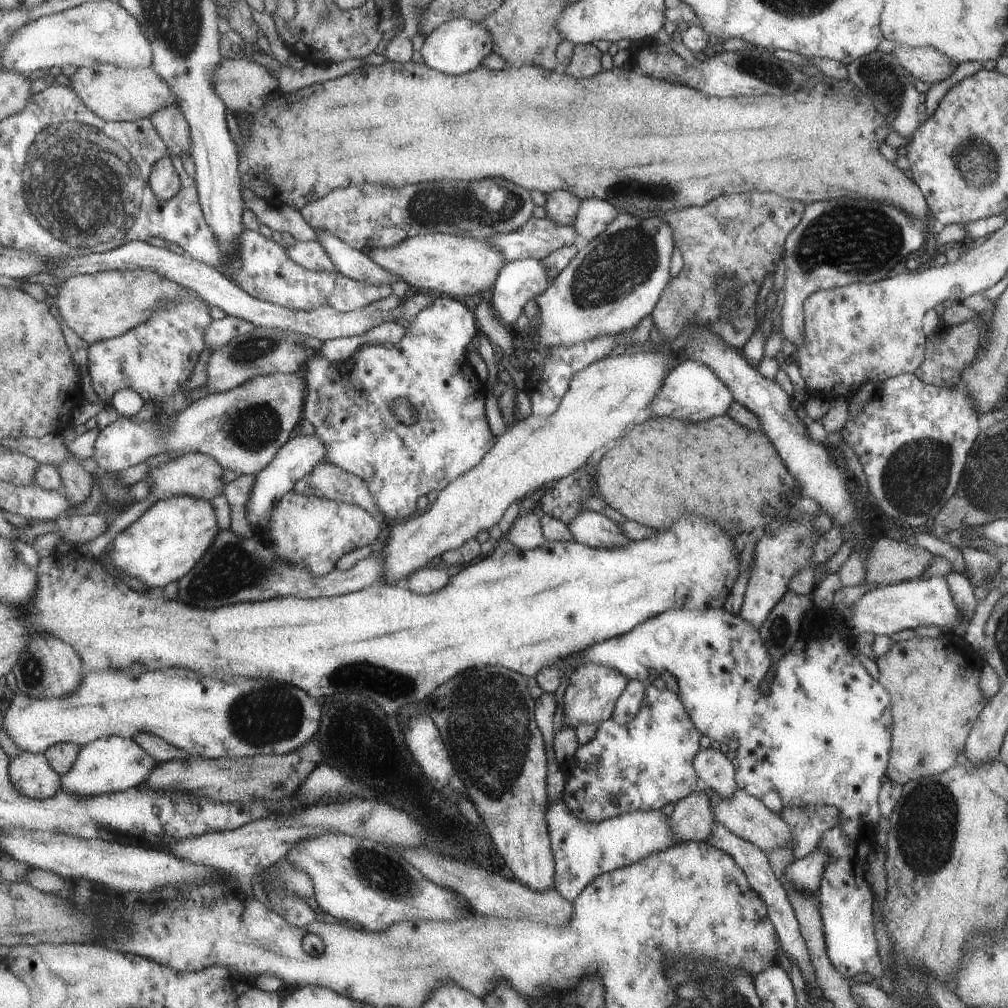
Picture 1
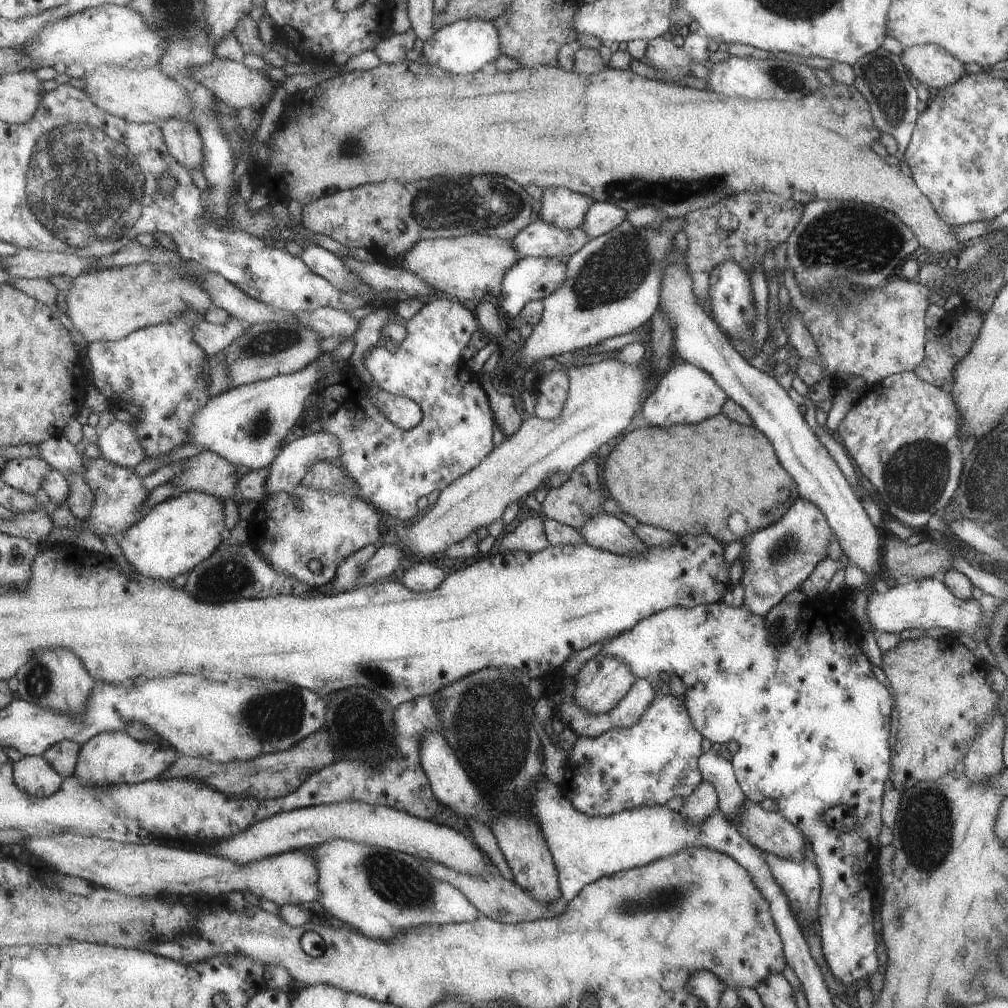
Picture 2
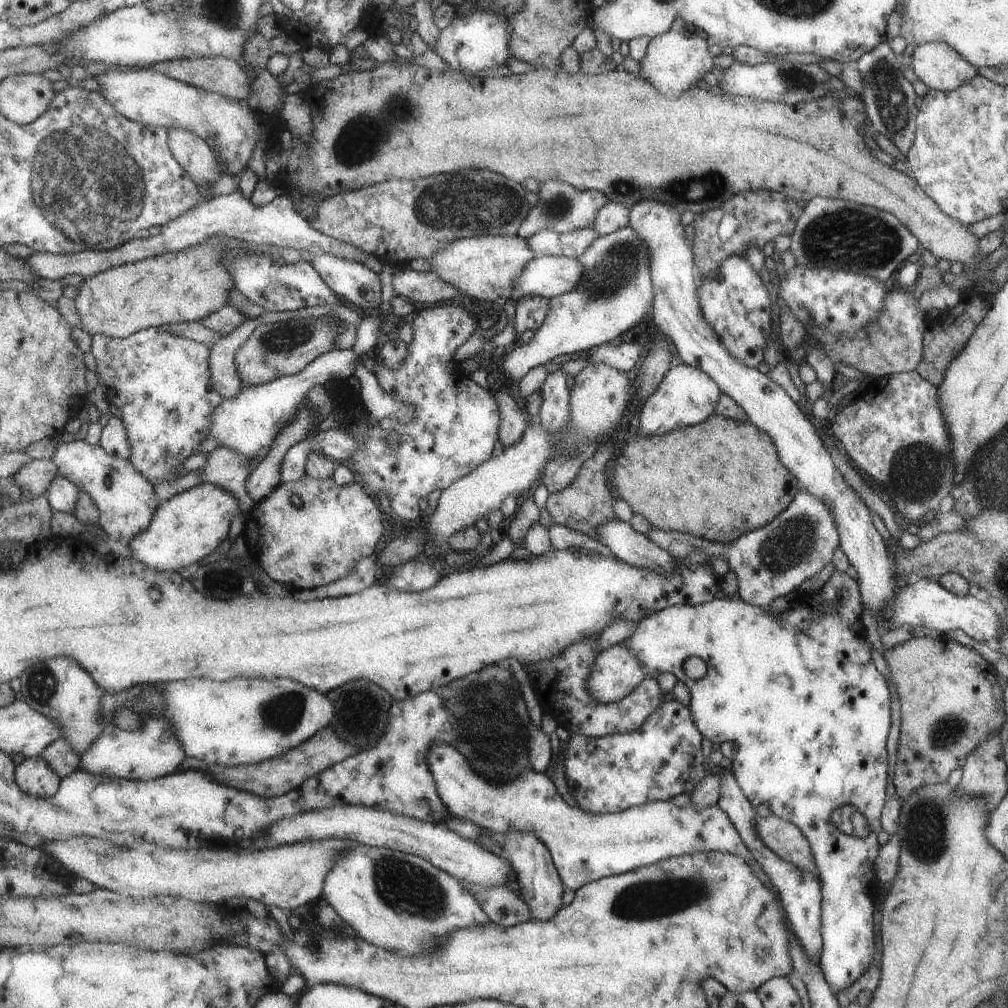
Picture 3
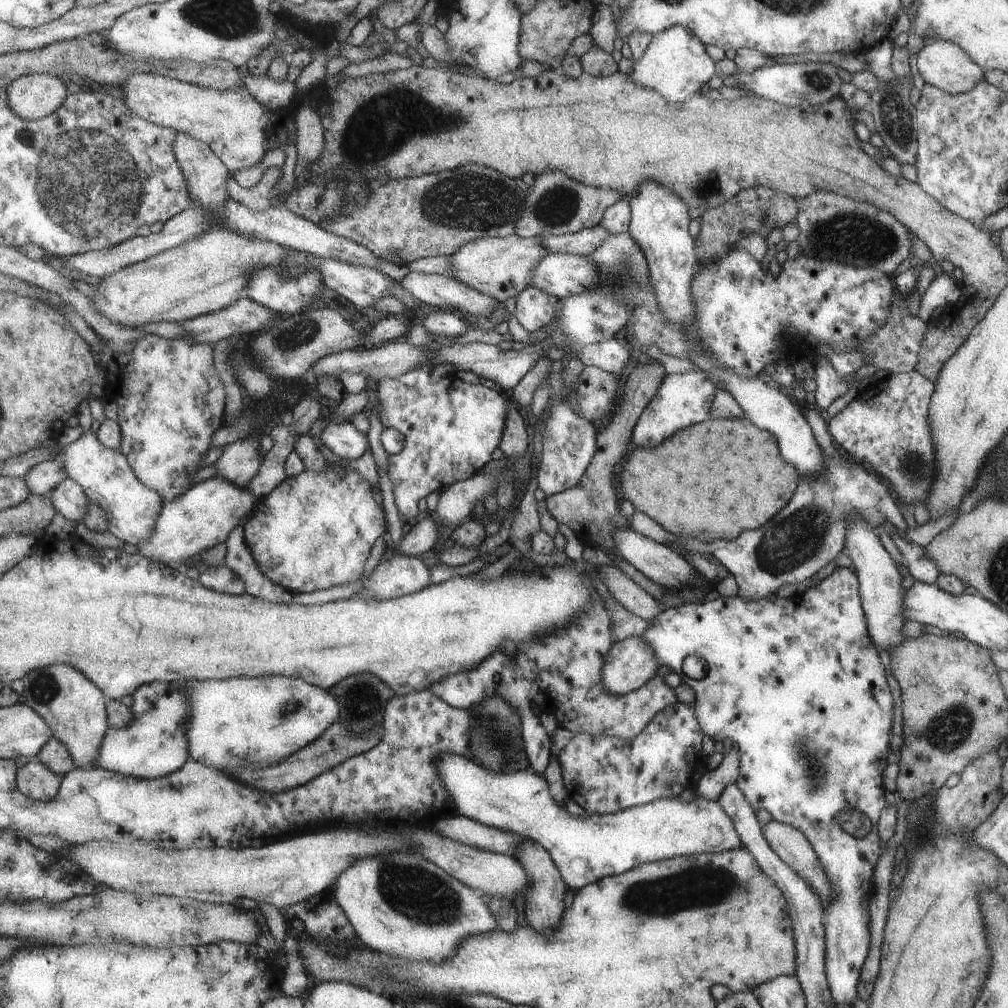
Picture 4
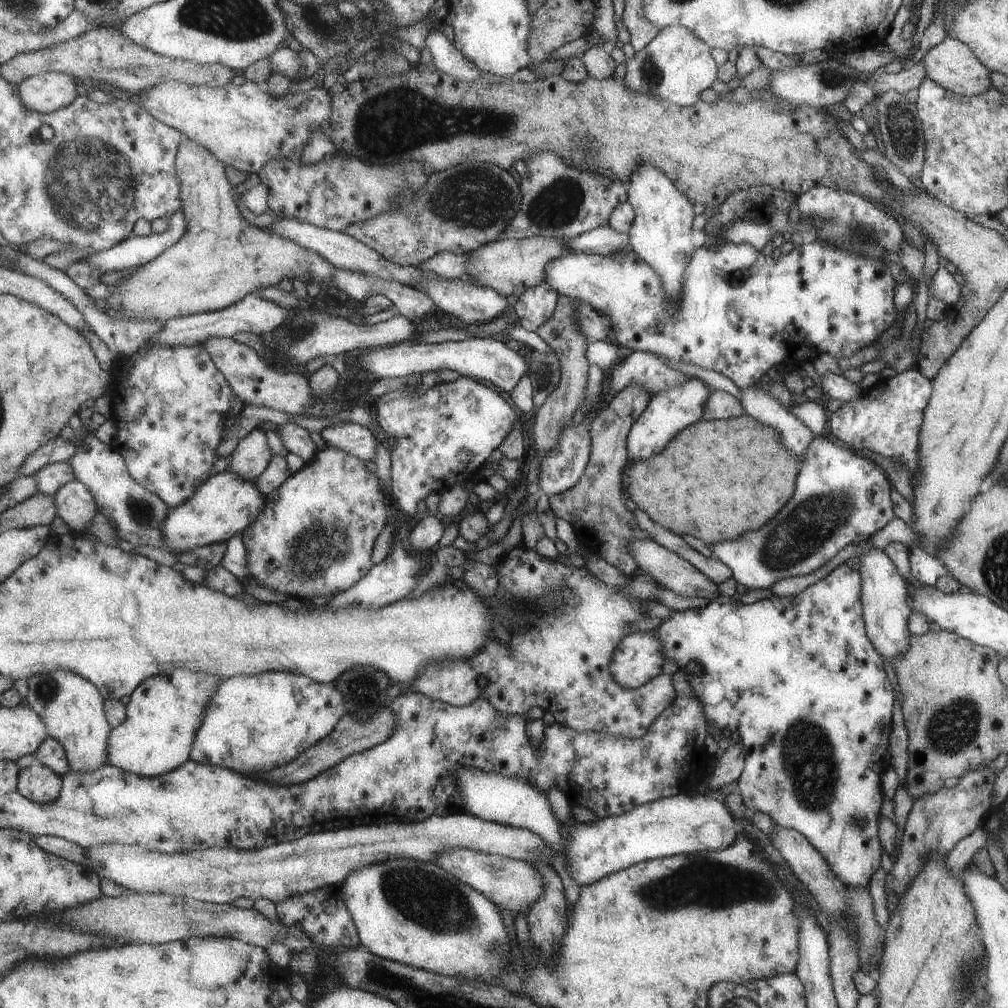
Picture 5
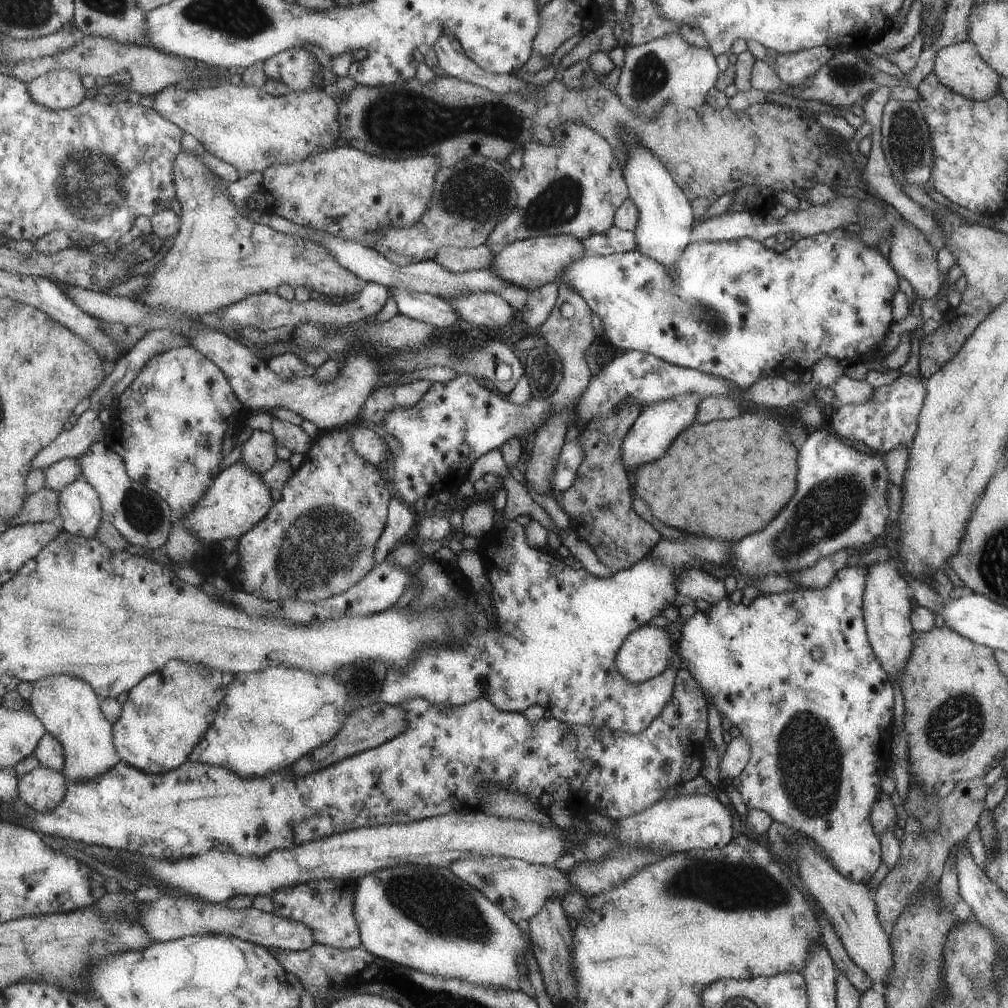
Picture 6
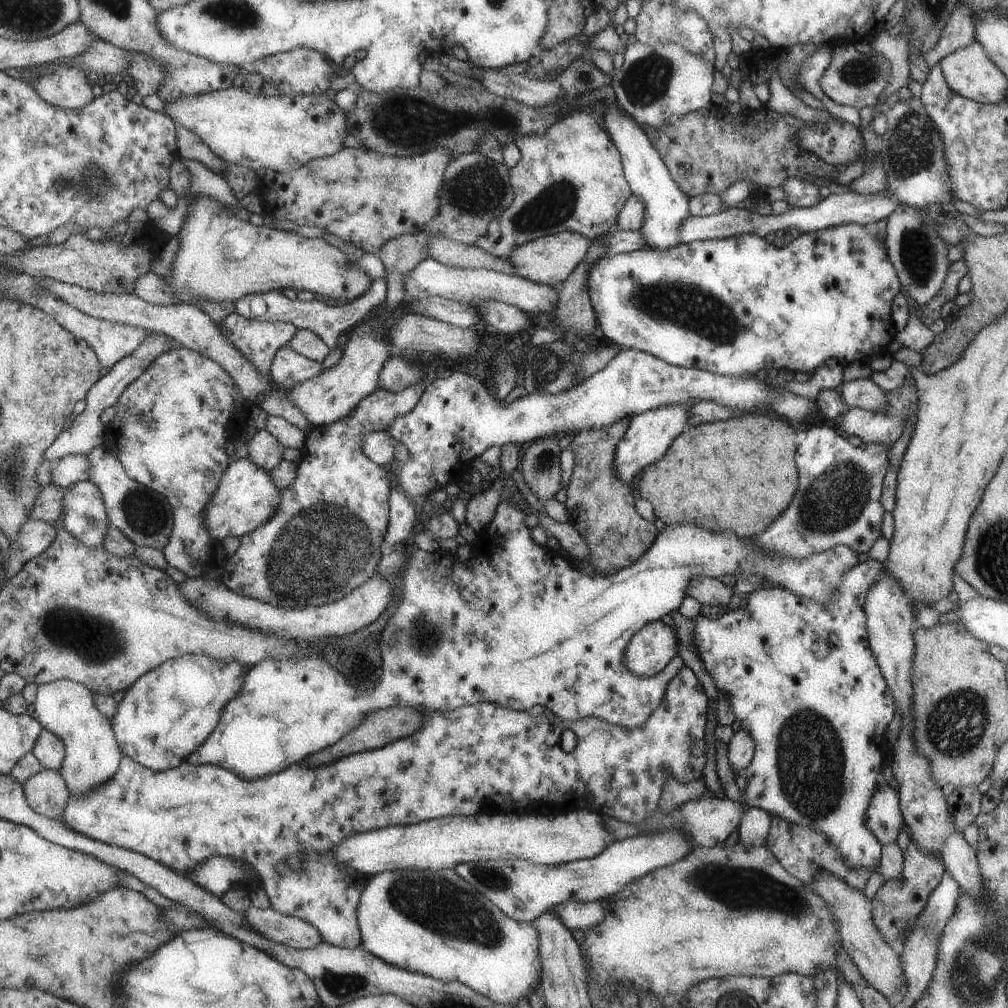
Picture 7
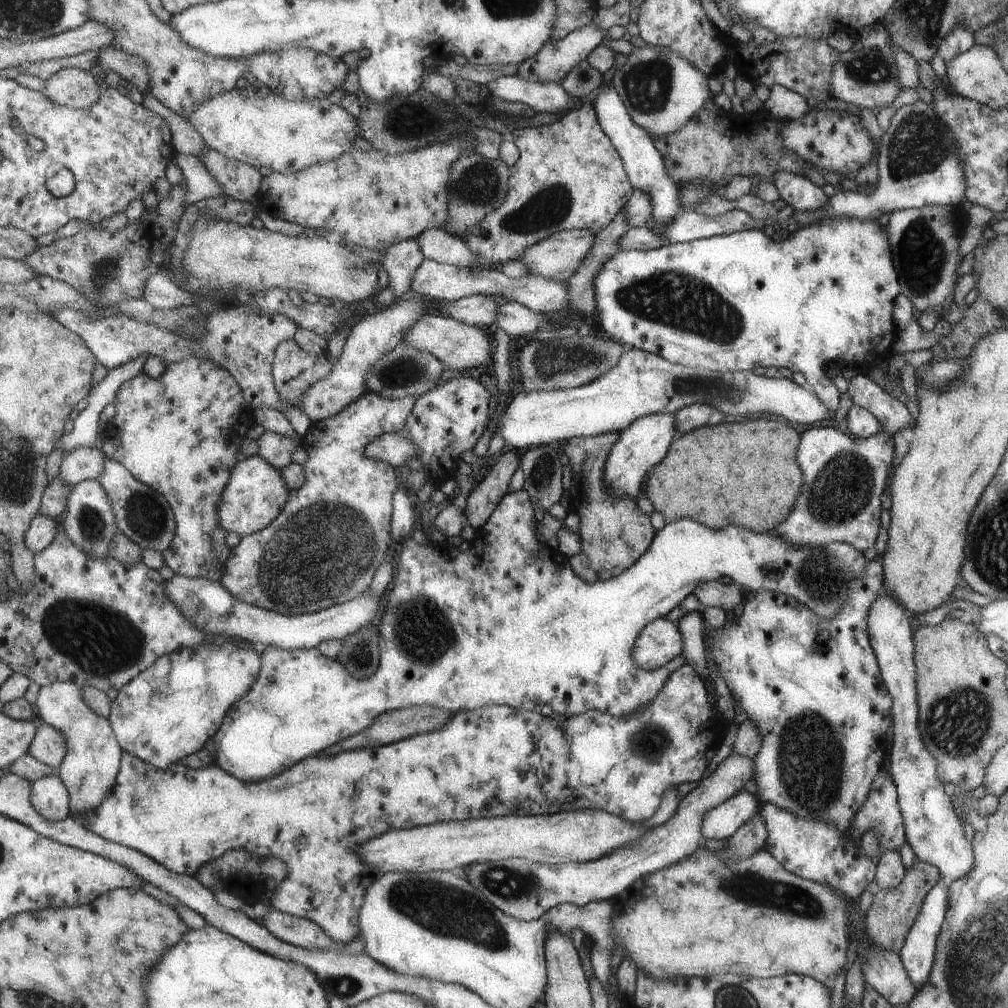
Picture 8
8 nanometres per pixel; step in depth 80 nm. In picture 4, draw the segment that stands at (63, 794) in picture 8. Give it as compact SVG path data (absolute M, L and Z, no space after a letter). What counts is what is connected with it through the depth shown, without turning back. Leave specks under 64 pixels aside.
M32 759L19 768L18 787L25 796L40 801L51 801L60 793L63 777L53 772L43 761Z

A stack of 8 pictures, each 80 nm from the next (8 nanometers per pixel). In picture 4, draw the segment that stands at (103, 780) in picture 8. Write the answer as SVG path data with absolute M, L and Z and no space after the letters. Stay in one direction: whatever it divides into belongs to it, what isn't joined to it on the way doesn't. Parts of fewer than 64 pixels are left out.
M49 665L45 668L32 670L24 678L25 691L23 692L23 701L33 710L36 710L52 728L52 734L55 738L64 742L74 758L75 766L82 769L91 769L95 767L95 762L100 756L101 745L104 744L106 734L110 724L108 721L108 701L104 691L97 686L93 679L89 679L84 672L71 665Z

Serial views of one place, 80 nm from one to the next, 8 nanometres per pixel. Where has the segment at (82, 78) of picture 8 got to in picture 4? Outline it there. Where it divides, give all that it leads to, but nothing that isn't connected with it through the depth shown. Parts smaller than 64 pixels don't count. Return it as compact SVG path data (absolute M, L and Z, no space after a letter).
M51 73L20 76L7 90L12 109L23 118L33 120L59 110L69 94L67 84Z

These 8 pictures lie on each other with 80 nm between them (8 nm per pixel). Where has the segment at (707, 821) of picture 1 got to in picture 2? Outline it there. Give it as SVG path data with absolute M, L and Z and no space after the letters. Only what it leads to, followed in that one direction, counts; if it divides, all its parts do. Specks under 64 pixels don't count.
M702 780L683 800L678 813L690 824L698 825L718 808L717 801L714 786L710 782Z

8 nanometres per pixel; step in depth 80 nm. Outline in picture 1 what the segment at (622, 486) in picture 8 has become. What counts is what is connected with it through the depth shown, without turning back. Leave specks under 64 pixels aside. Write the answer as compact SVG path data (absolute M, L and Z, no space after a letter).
M687 358L681 364L671 368L661 390L647 404L644 415L669 416L683 422L697 422L709 416L713 418L713 416L725 415L732 402L732 392L711 368Z

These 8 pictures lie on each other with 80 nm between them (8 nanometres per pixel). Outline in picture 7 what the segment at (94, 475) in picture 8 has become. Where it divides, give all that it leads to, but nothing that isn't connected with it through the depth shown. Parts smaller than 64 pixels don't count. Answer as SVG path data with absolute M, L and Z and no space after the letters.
M67 455L61 459L60 465L54 471L52 482L67 490L79 481L89 481L91 472L92 462L89 455Z

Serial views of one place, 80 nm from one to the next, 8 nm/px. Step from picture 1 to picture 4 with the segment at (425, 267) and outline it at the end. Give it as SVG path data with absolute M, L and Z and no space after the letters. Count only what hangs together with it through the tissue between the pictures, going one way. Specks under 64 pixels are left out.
M509 235L504 237L487 237L476 239L461 245L454 255L451 255L453 261L454 274L451 276L459 282L465 283L472 289L478 290L480 293L493 297L498 303L505 302L509 297L515 297L523 292L530 284L530 277L534 272L537 264L544 259L548 250L542 245L538 237L523 237Z

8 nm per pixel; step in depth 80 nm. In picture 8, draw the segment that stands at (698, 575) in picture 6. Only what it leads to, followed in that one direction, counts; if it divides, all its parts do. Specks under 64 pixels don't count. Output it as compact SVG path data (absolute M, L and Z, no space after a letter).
M721 579L703 581L692 590L692 594L703 606L717 606L727 612L742 602L746 593L737 583Z

